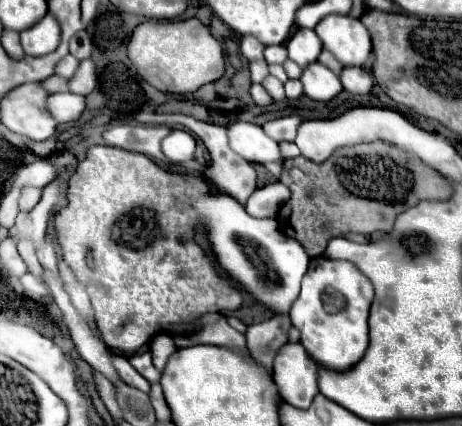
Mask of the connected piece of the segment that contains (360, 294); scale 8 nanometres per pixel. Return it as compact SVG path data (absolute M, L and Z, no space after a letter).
M314 257L310 259L310 267L302 279L302 291L292 305L292 325L300 331L300 343L312 355L312 359L330 371L348 371L356 365L364 351L368 349L368 311L372 303L374 291L370 279L350 261Z

